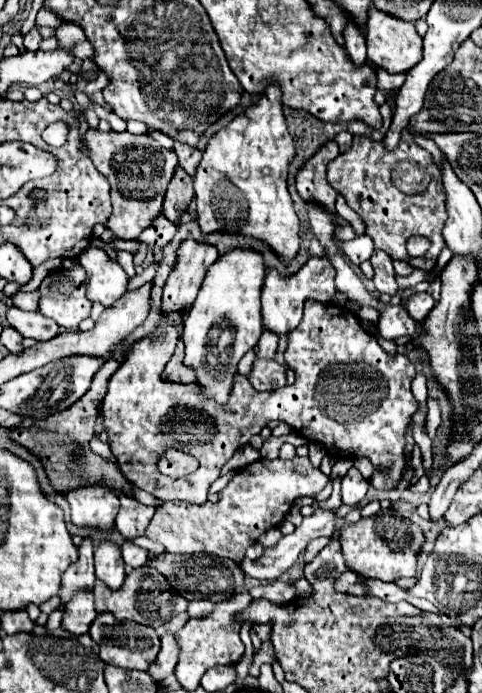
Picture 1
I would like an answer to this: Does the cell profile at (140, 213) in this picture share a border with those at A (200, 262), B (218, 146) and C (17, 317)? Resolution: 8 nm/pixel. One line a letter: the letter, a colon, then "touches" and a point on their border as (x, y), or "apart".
A: apart
B: apart
C: apart

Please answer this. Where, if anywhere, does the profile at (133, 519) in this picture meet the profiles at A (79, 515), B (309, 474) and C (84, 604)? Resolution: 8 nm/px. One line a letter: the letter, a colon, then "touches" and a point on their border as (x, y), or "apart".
A: touches (118, 509)
B: touches (149, 521)
C: apart

